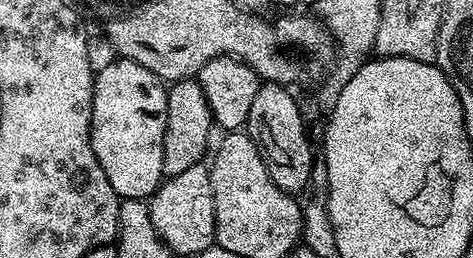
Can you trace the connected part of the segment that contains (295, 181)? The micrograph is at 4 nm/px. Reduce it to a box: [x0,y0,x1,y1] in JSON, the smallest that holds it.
[247,83,315,194]

